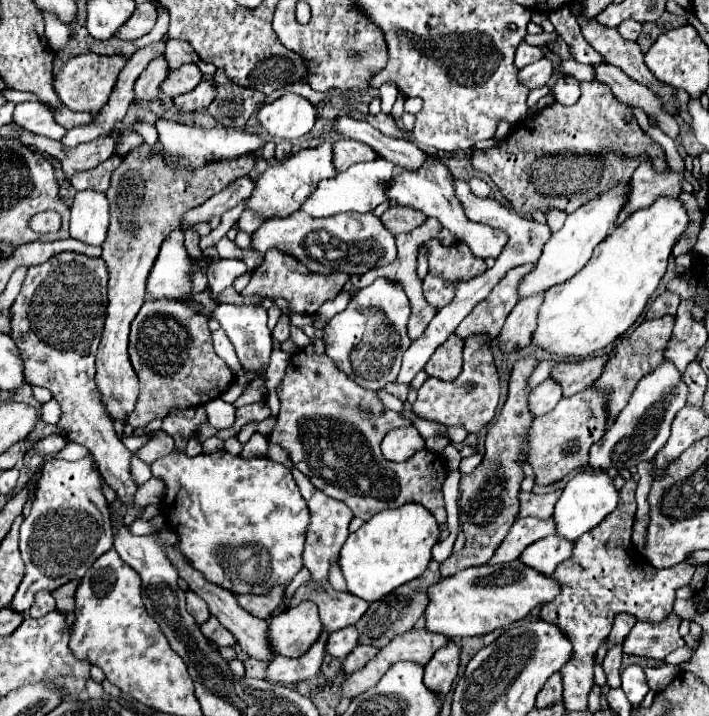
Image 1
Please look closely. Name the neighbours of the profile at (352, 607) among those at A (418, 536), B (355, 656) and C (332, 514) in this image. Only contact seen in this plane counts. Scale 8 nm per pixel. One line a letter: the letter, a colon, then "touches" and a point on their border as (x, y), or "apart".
A: touches (358, 596)
B: apart
C: touches (318, 582)

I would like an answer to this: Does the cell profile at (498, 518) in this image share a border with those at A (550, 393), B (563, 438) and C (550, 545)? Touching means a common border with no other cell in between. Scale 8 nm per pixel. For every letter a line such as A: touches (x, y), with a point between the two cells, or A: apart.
A: touches (527, 406)
B: touches (524, 440)
C: apart

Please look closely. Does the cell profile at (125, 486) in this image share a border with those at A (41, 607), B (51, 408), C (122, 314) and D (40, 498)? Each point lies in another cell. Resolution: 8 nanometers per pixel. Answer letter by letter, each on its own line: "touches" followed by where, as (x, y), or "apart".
A: apart
B: touches (59, 409)
C: touches (100, 341)
D: touches (96, 467)

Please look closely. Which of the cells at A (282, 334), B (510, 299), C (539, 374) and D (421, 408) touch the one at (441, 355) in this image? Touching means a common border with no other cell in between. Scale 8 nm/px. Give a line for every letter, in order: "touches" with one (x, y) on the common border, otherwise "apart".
A: apart
B: touches (460, 336)
C: apart
D: touches (458, 373)

